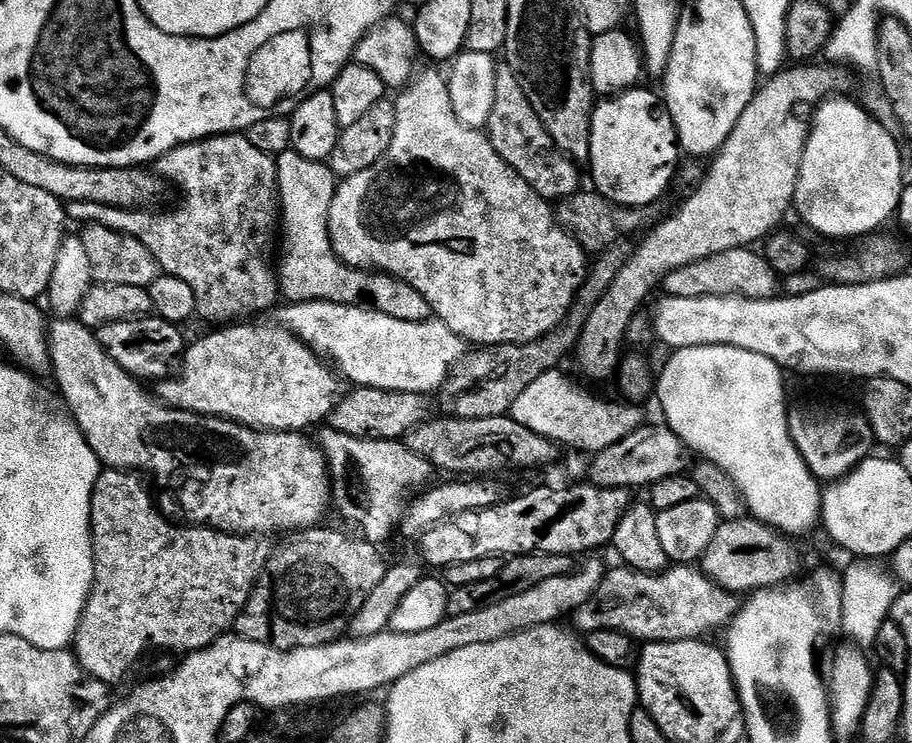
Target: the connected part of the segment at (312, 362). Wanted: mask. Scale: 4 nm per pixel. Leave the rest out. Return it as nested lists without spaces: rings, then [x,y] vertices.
[[[224,326],[219,330],[212,330],[216,332],[194,341],[193,344],[191,341],[182,357],[182,367],[178,375],[159,385],[161,396],[159,399],[167,407],[177,408],[179,412],[193,412],[196,416],[231,420],[233,424],[243,424],[246,428],[270,432],[303,433],[308,430],[304,428],[310,427],[311,424],[316,424],[319,420],[320,423],[327,421],[328,415],[336,407],[338,399],[336,391],[341,384],[333,369],[324,368],[325,361],[317,353],[297,336],[292,336],[279,326],[244,327],[248,326]]]

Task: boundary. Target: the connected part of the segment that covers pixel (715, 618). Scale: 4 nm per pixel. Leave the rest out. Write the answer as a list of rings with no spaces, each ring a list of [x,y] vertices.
[[[672,566],[659,574],[637,574],[632,570],[609,571],[604,583],[591,600],[585,600],[574,613],[576,624],[584,632],[620,632],[636,642],[700,640],[711,637],[711,632],[727,629],[741,609],[741,601],[725,588],[715,584],[696,566]]]

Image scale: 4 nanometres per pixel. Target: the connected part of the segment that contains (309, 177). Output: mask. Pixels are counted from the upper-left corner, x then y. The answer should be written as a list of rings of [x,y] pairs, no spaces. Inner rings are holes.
[[[296,156],[288,160],[289,158],[280,158],[276,160],[276,190],[278,193],[278,212],[280,215],[280,235],[282,234],[282,246],[278,248],[278,256],[282,258],[281,262],[278,262],[278,292],[285,301],[288,302],[299,302],[304,303],[306,301],[312,300],[328,300],[333,304],[354,304],[359,305],[364,301],[369,302],[369,305],[377,312],[390,314],[392,318],[397,318],[399,321],[404,322],[414,322],[415,324],[420,324],[422,321],[429,319],[431,317],[431,308],[428,303],[416,290],[414,290],[410,285],[402,283],[399,280],[394,279],[385,273],[370,273],[365,269],[349,268],[347,264],[341,263],[339,259],[336,258],[336,253],[332,251],[332,240],[329,236],[328,230],[328,211],[332,205],[332,198],[336,194],[336,189],[338,187],[338,178],[332,173],[331,167],[327,163],[311,160],[310,158],[302,158],[301,156]]]

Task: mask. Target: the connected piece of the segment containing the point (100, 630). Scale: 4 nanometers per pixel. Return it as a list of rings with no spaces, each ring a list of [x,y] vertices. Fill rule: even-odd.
[[[104,470],[101,471],[92,495],[92,542],[96,553],[96,583],[92,593],[88,595],[84,613],[78,622],[74,655],[85,676],[93,680],[101,680],[109,686],[115,686],[147,652],[156,652],[159,648],[164,652],[180,652],[179,654],[197,652],[225,635],[235,625],[240,614],[245,611],[244,606],[248,602],[248,595],[253,595],[257,582],[272,554],[272,548],[264,542],[259,543],[257,537],[248,534],[227,533],[205,525],[179,528],[176,524],[168,524],[167,518],[152,505],[152,500],[148,497],[148,492],[144,489],[144,484],[140,479],[139,475],[130,472]]]

